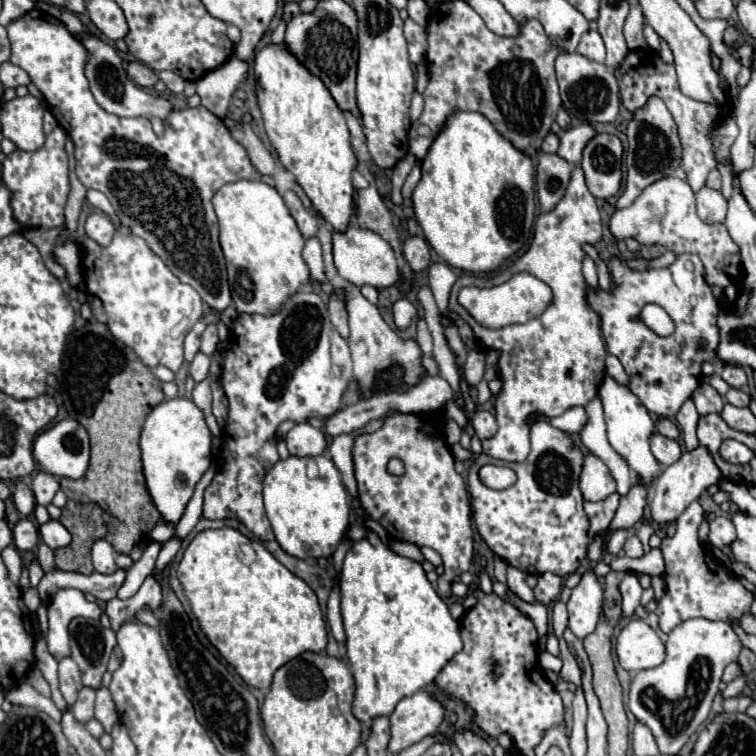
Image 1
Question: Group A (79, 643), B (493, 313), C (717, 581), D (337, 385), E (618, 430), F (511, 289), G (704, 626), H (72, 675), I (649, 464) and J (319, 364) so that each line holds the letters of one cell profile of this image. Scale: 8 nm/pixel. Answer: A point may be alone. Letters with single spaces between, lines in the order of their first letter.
A
B F
C
D J
E I
G
H

